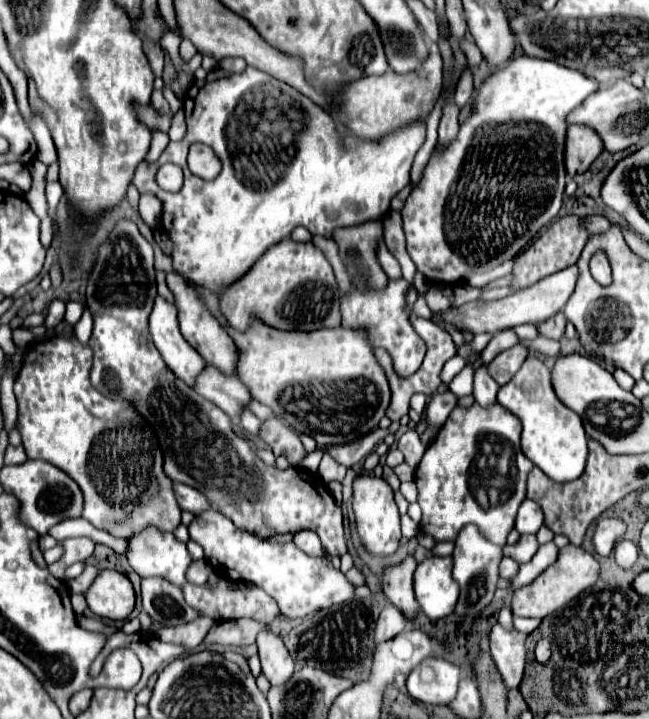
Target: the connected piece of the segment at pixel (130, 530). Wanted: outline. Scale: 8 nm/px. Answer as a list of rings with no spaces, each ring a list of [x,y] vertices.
[[[73,330],[45,342],[31,342],[25,348],[21,372],[15,380],[15,396],[21,406],[17,430],[23,436],[27,458],[41,458],[55,464],[81,486],[85,498],[83,518],[95,528],[125,540],[131,540],[149,526],[159,528],[159,532],[173,532],[181,524],[181,508],[175,500],[173,480],[163,472],[161,446],[157,444],[151,426],[135,412],[135,406],[129,400],[111,400],[93,388],[89,380],[91,364],[91,348],[83,346]]]

